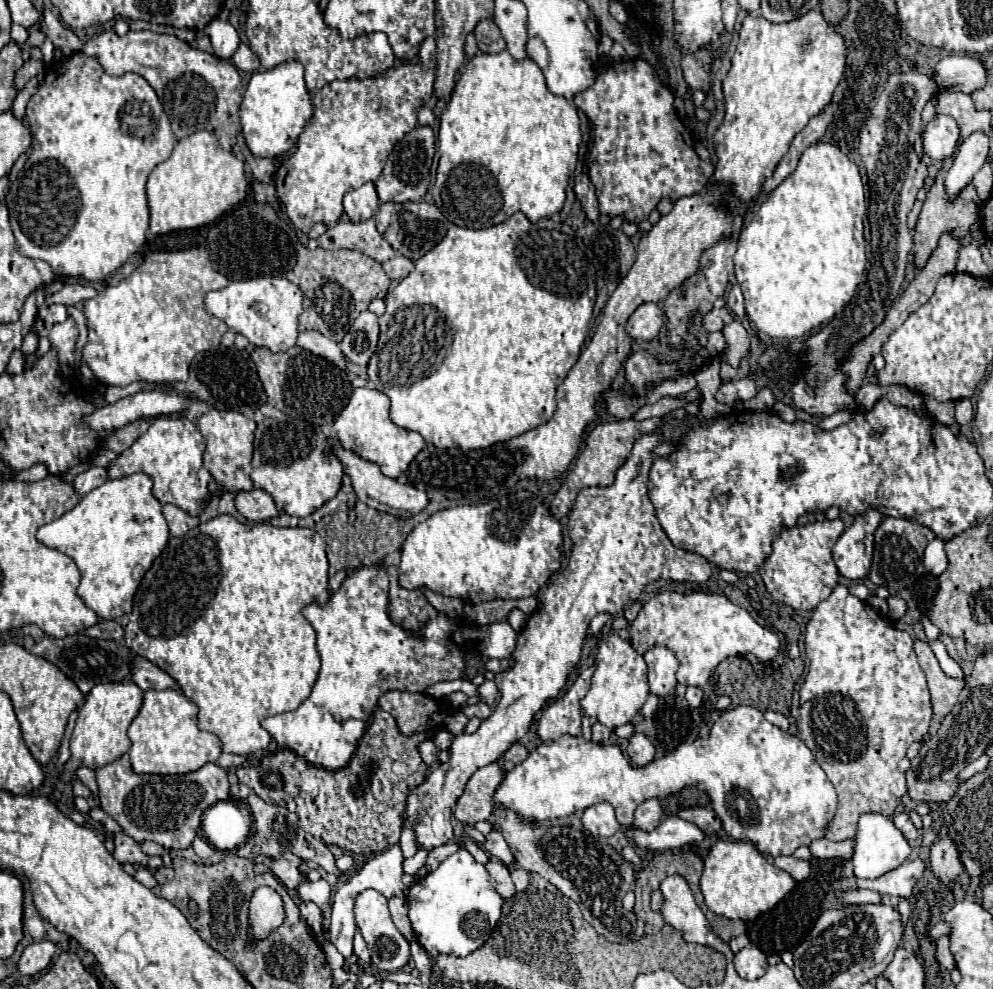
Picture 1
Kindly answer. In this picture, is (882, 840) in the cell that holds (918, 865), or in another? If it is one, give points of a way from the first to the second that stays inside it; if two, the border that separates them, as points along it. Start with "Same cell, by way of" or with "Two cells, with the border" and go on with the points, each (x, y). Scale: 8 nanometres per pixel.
Two cells, with the border (854, 875), (858, 879), (876, 880), (879, 876), (895, 870), (895, 868), (898, 868), (903, 862), (912, 857)

